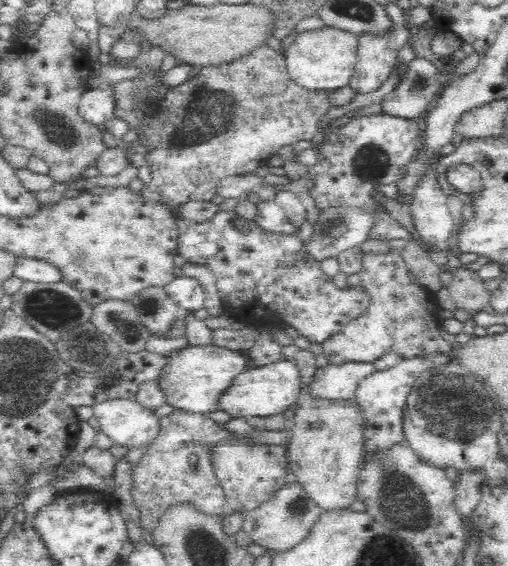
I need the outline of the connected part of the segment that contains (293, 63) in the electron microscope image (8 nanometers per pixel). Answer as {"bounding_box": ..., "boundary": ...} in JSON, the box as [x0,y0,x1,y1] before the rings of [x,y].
{"bounding_box":[284,26,359,90],"boundary":[[[330,26],[299,33],[284,51],[289,76],[306,89],[333,90],[348,85],[357,64],[359,37]]]}

